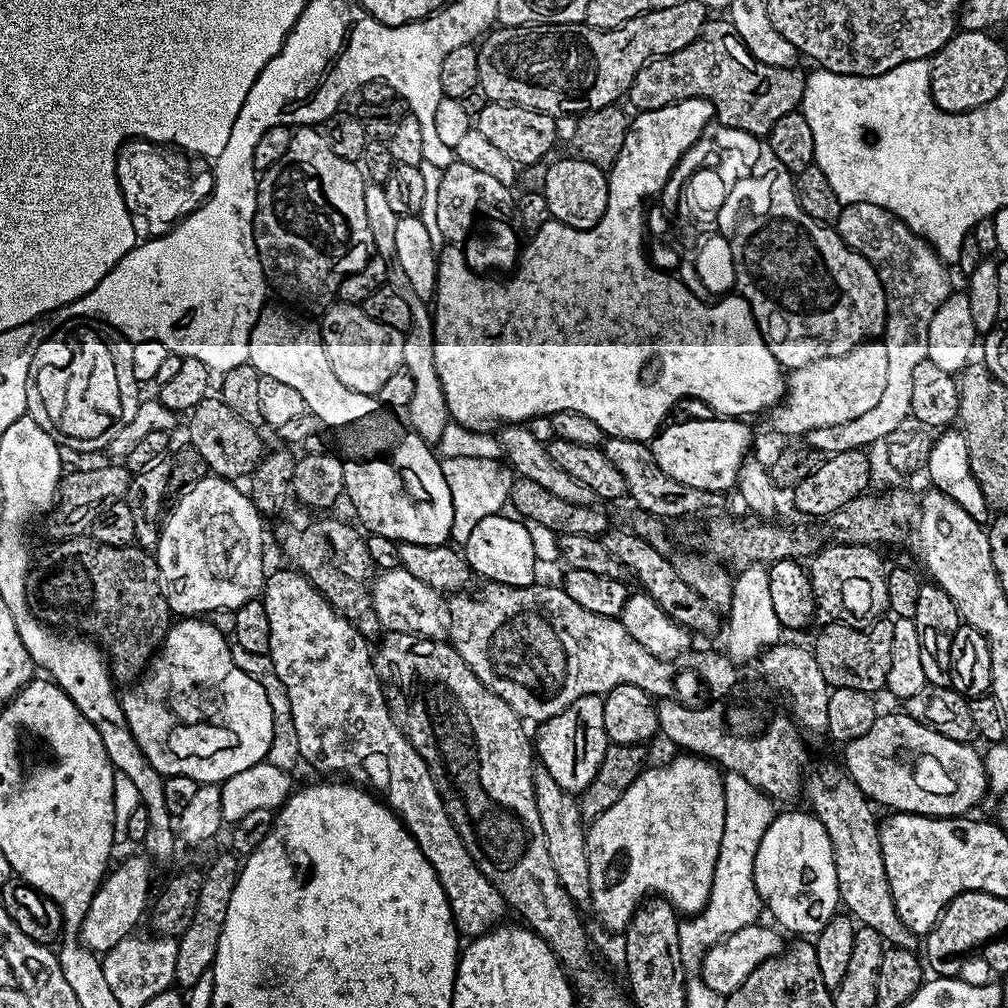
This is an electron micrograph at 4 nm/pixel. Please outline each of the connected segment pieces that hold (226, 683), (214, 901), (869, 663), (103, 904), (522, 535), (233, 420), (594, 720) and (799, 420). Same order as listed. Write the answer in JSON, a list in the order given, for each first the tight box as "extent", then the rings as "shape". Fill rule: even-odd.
[{"extent":[123,618,272,785],"shape":[[[180,618],[169,627],[146,674],[123,693],[126,722],[134,742],[160,775],[194,778],[199,785],[221,785],[241,770],[261,763],[270,750],[272,715],[266,694],[246,670],[234,666],[232,644],[208,618]]]},{"extent":[175,850,242,990],"shape":[[[225,850],[216,861],[208,868],[208,873],[203,873],[200,882],[198,902],[194,906],[194,918],[190,918],[190,926],[178,938],[178,958],[176,959],[175,983],[181,989],[187,990],[198,982],[202,974],[210,971],[216,951],[218,938],[222,938],[222,930],[226,922],[226,910],[230,906],[230,894],[234,894],[236,879],[240,877],[242,867],[241,857],[231,850]]]},{"extent":[814,618,892,694],"shape":[[[884,618],[877,620],[874,630],[865,630],[860,626],[839,622],[825,623],[825,628],[816,636],[814,653],[817,658],[818,667],[822,670],[822,675],[828,685],[832,688],[849,688],[850,690],[862,690],[863,692],[873,694],[879,693],[879,688],[883,689],[887,685],[888,675],[890,674],[890,646],[892,645],[892,637],[889,635],[889,621],[886,621],[887,619]]]},{"extent":[78,855,153,954],"shape":[[[139,855],[122,861],[117,868],[115,865],[104,878],[100,887],[96,889],[88,904],[88,912],[84,915],[83,923],[80,924],[78,936],[91,951],[97,954],[109,952],[111,948],[116,948],[123,940],[129,939],[133,935],[132,927],[139,922],[144,907],[146,907],[145,912],[149,907],[148,887],[152,884],[151,866],[153,867],[153,865],[147,855]]]},{"extent":[462,514,538,588],"shape":[[[497,514],[482,518],[482,522],[470,530],[470,538],[462,546],[462,555],[477,577],[485,576],[493,585],[525,588],[537,583],[538,561],[534,554],[534,543],[530,540],[525,521],[515,515]]]},{"extent":[187,398,266,478],"shape":[[[205,398],[192,409],[187,420],[187,443],[194,450],[198,450],[198,454],[202,454],[211,475],[225,478],[247,477],[260,463],[260,457],[266,451],[266,445],[256,433],[259,432],[257,425],[242,422],[242,418],[238,418],[238,414],[234,414],[234,410],[230,410],[230,406],[226,406],[219,398]]]},{"extent":[534,695,610,794],"shape":[[[603,695],[583,696],[578,698],[578,702],[566,706],[562,714],[539,725],[540,733],[534,736],[535,755],[562,790],[579,794],[590,786],[590,782],[594,782],[594,774],[598,774],[598,766],[602,766],[602,758],[610,743],[602,722],[603,709]]]},{"extent":[771,339,888,437],"shape":[[[879,339],[865,340],[854,351],[838,358],[822,358],[813,364],[791,369],[786,376],[786,395],[782,403],[771,409],[772,428],[784,436],[803,437],[810,430],[818,430],[822,426],[838,426],[846,422],[854,422],[854,418],[862,418],[869,410],[874,410],[886,390],[888,381],[888,355],[886,346]]]}]

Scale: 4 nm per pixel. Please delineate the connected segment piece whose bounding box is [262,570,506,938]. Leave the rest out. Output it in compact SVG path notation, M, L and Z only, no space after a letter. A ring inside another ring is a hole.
M287 571L276 572L273 576L271 573L265 579L262 599L266 606L266 618L270 621L270 650L267 656L274 662L274 670L278 678L282 678L282 686L286 686L286 694L290 698L290 714L294 718L294 731L298 734L301 761L320 772L333 772L336 775L333 777L343 778L365 790L371 789L400 817L430 866L434 866L434 874L446 894L452 921L461 937L479 938L493 931L506 913L504 898L486 878L486 874L482 874L474 858L470 858L460 831L448 817L444 799L438 794L438 786L426 762L422 762L422 754L414 750L392 716L388 699L384 697L384 685L376 673L373 649L368 649L369 641L333 608L332 603L302 573Z

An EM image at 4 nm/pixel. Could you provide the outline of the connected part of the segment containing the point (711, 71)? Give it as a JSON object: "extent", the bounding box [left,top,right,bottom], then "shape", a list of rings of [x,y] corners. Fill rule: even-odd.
{"extent":[626,18,806,138],"shape":[[[712,18],[704,25],[698,38],[690,42],[690,46],[682,46],[682,50],[674,50],[674,54],[657,56],[655,60],[644,64],[642,70],[638,70],[632,85],[628,87],[626,100],[627,103],[633,104],[633,109],[649,112],[696,96],[700,100],[711,102],[715,119],[723,127],[742,130],[751,136],[764,138],[774,126],[774,122],[778,122],[778,118],[786,118],[786,114],[801,107],[806,76],[803,71],[796,71],[795,67],[779,68],[758,62],[750,54],[750,50],[746,50],[743,41],[736,36],[735,28],[728,18]]]}

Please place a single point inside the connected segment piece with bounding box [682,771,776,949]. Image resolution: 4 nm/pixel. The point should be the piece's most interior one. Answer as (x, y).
(733, 904)

